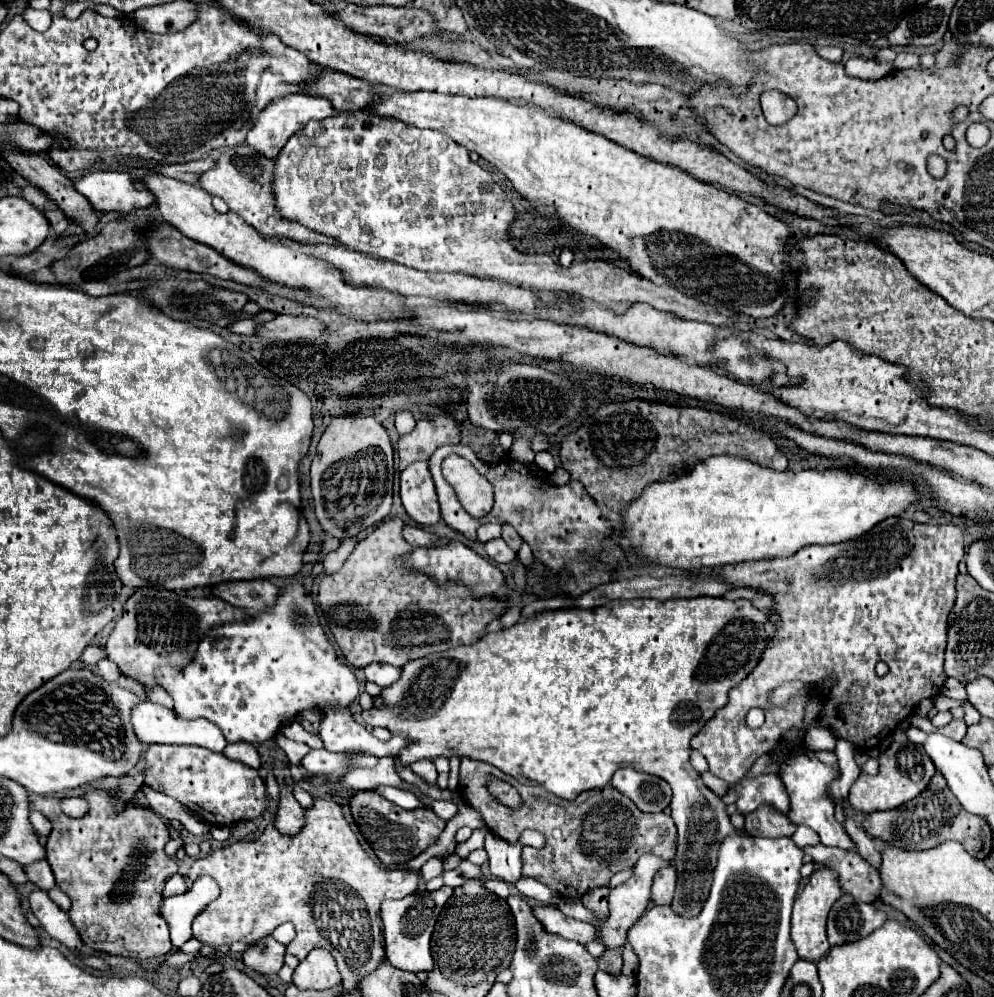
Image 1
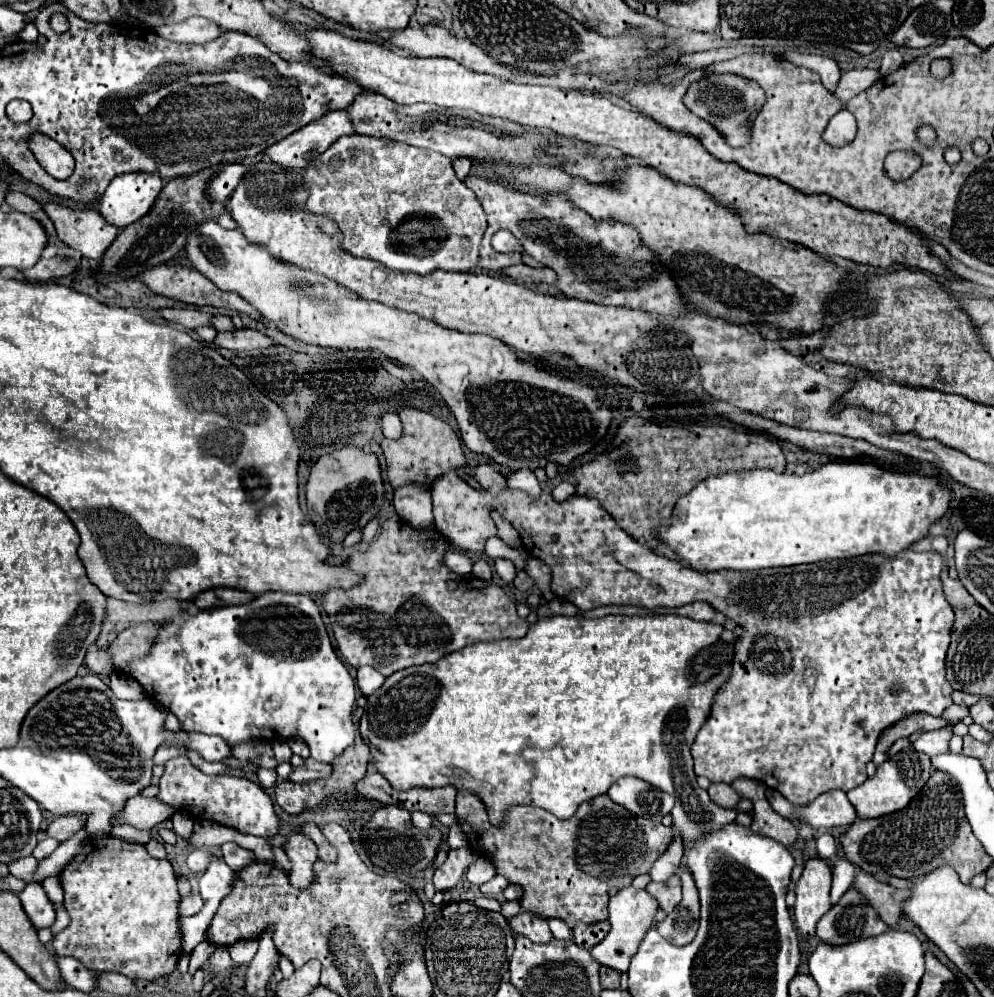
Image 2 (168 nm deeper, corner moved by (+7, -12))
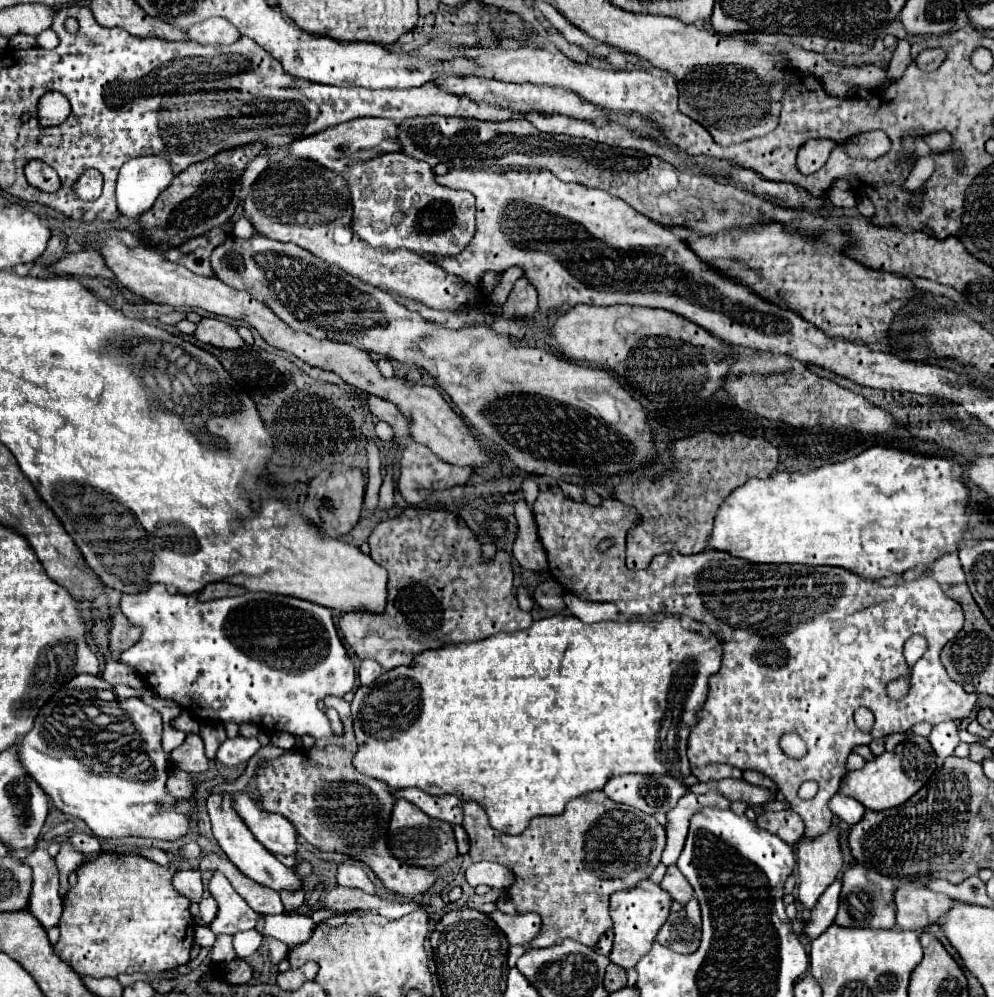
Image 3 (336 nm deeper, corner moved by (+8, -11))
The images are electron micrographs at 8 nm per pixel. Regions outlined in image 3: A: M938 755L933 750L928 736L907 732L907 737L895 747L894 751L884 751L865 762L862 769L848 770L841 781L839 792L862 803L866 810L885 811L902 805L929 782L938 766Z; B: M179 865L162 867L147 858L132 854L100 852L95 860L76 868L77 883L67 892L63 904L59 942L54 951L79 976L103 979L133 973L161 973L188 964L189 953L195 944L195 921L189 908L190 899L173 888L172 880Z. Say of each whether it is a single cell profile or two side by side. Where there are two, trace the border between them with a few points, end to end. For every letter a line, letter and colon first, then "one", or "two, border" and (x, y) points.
A: one
B: one

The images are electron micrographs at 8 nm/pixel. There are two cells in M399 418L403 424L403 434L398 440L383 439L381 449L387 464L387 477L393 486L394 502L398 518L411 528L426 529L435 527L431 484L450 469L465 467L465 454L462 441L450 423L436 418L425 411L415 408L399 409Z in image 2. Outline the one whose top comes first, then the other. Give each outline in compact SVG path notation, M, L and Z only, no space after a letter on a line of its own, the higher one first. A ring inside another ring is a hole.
M401 408L397 414L403 424L402 436L398 440L383 439L381 443L383 455L386 457L388 481L394 489L410 483L431 487L434 480L448 473L450 469L465 467L462 441L450 428L449 422L415 408Z
M420 483L404 484L394 490L393 506L398 518L411 528L435 527L431 489Z

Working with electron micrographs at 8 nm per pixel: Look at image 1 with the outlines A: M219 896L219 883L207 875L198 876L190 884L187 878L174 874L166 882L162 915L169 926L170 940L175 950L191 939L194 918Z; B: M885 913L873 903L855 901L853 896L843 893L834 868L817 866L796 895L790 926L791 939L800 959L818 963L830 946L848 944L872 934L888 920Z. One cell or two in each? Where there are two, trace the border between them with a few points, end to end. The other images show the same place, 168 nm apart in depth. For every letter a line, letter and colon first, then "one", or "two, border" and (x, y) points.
A: two, border (190, 884), (183, 893), (171, 894), (164, 898)
B: two, border (844, 893), (832, 905), (827, 914), (825, 934), (830, 945)

